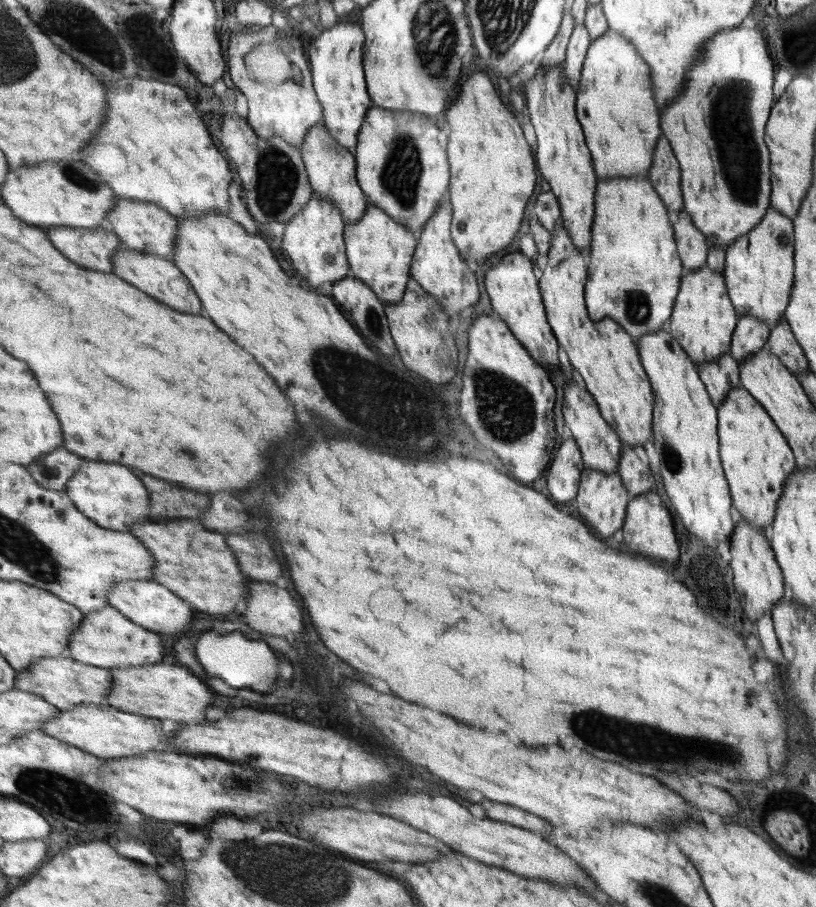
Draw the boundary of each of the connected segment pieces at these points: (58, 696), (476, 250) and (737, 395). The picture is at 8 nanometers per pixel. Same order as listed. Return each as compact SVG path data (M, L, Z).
M70 656L39 658L28 668L17 672L15 688L37 694L52 706L68 711L82 705L109 705L109 694L113 692L113 674L108 669L78 662Z
M472 74L464 84L462 84L462 92L458 94L458 98L450 104L450 108L446 110L446 120L448 120L448 126L450 126L450 138L448 138L448 162L450 162L450 172L452 172L452 178L450 178L450 202L453 206L453 215L451 223L451 235L454 241L454 244L458 247L459 253L462 255L462 258L466 261L468 258L474 258L476 262L480 260L486 260L490 254L498 252L506 248L508 244L514 240L514 236L520 235L524 230L522 227L522 220L524 218L524 210L528 206L528 200L530 196L534 194L536 190L536 163L535 157L530 150L530 146L526 144L524 140L524 134L522 134L522 126L518 124L518 120L512 116L512 112L506 108L504 100L500 97L499 91L490 82L490 78L486 74Z
M744 387L730 389L717 409L719 455L733 506L748 524L764 531L773 522L778 499L796 470L795 456L772 417Z

